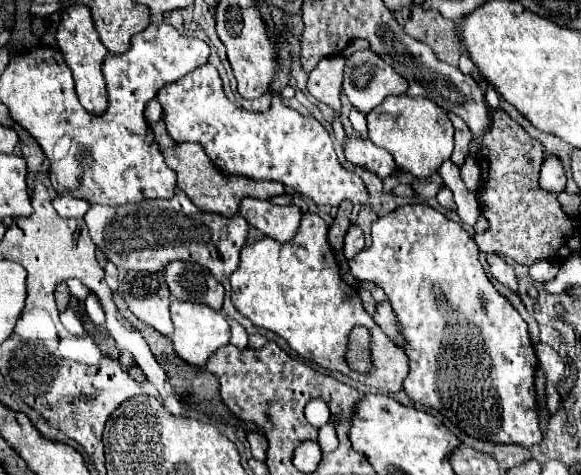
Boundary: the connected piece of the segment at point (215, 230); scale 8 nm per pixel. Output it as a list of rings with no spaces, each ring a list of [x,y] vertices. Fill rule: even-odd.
[[[181,190],[169,200],[143,200],[141,204],[125,204],[121,208],[91,206],[85,214],[85,224],[91,240],[117,268],[159,272],[171,260],[193,260],[209,268],[217,280],[237,270],[239,252],[249,230],[239,214],[225,218],[197,210]]]

